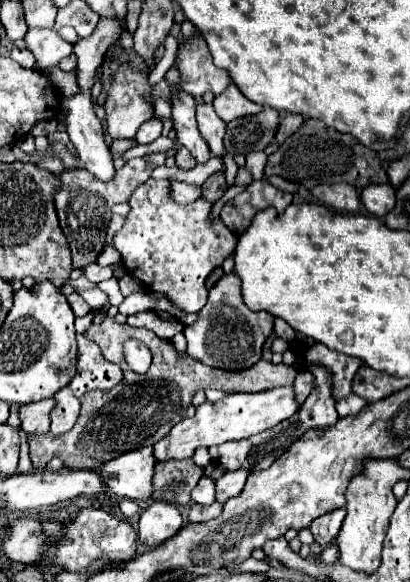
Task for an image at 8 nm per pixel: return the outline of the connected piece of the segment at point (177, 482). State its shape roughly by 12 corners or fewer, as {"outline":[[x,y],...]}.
{"outline":[[191,458],[157,462],[153,500],[191,504],[203,476]]}

